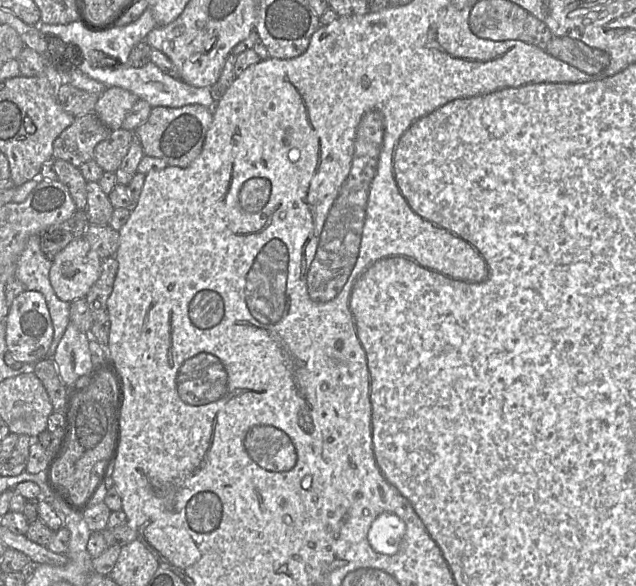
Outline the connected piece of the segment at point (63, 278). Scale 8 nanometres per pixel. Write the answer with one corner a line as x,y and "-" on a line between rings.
84,236
72,240
58,252
49,272
58,298
70,303
85,298
101,275
101,261

